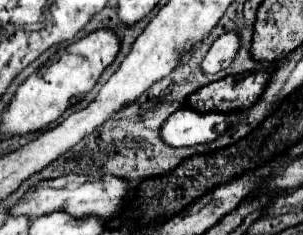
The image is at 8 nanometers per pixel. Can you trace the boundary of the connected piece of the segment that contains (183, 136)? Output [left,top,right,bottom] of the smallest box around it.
[161,108,239,146]

